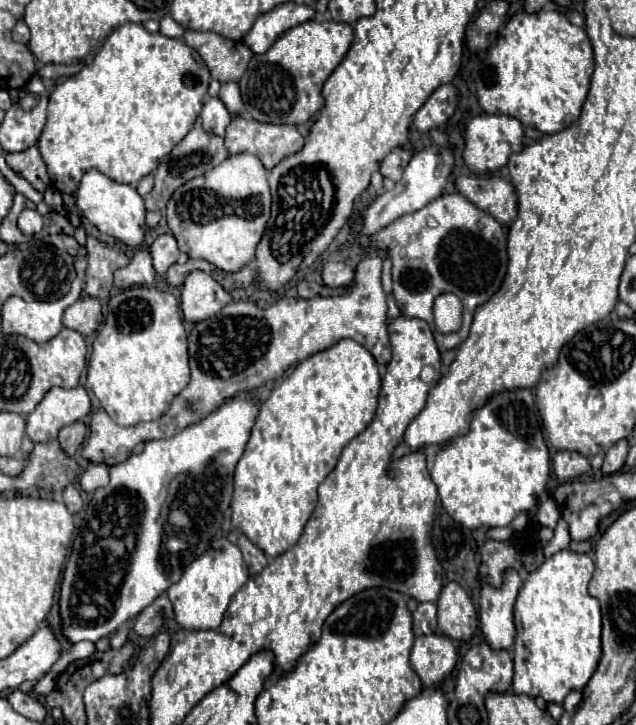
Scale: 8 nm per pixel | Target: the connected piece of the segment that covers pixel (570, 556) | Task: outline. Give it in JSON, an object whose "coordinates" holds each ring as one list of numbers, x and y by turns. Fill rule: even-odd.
{"coordinates":[[562,550,552,558,548,558,538,570,530,572,528,578,524,580,514,606,514,620,520,626,514,652,514,680,512,680,512,688,516,694,528,694,532,698,540,696,546,702,562,704,570,690,582,690,592,678,598,666,598,658,602,656,600,604,596,598,588,594,588,582,592,574,594,562,588,554]]}

